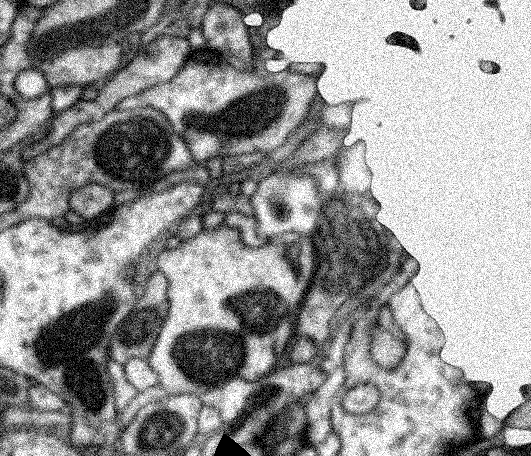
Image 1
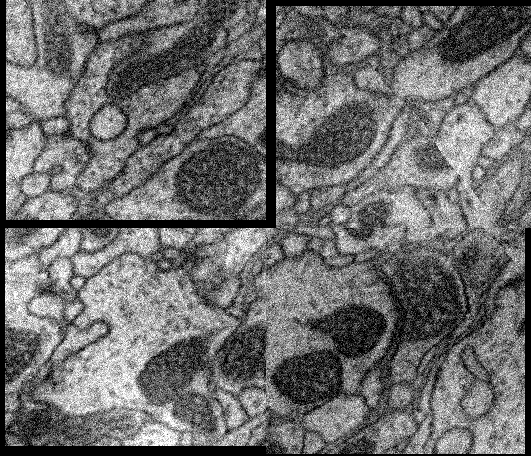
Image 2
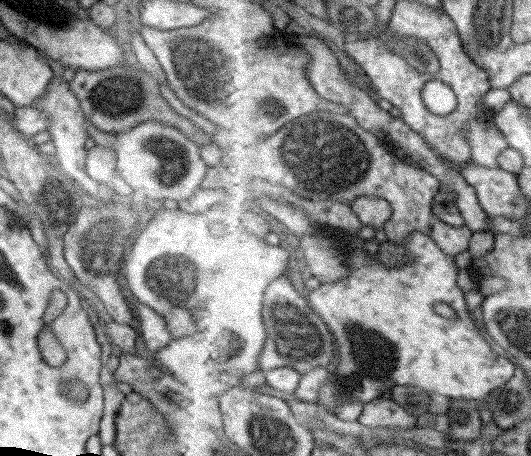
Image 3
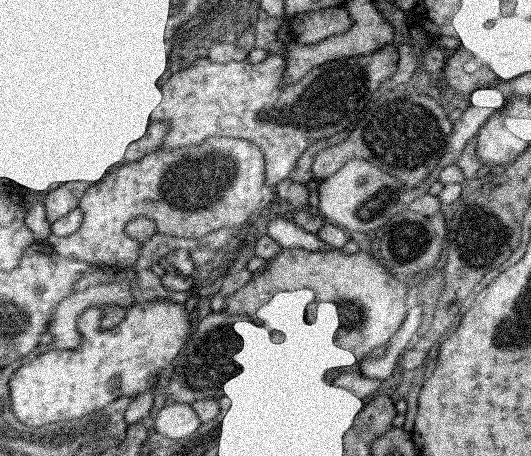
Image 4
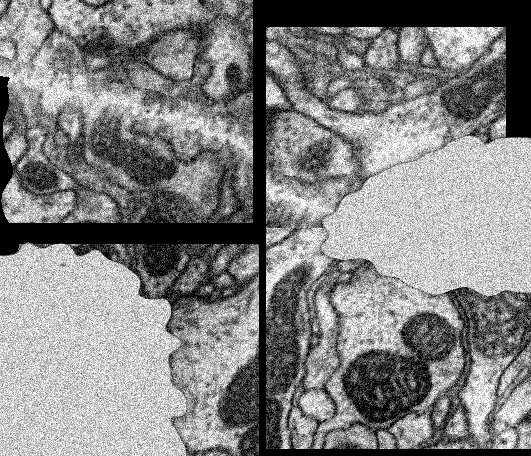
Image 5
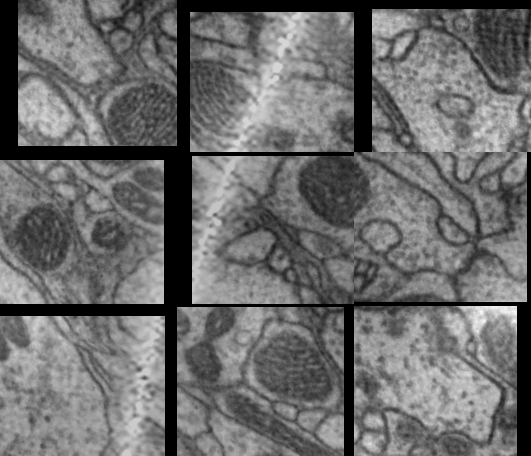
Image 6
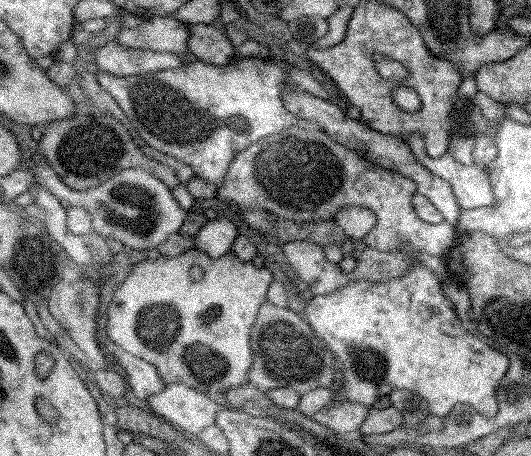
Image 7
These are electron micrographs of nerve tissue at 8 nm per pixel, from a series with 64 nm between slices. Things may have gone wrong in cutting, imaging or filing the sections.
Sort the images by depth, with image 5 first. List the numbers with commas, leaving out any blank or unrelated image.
5, 1, 2, 3, 7, 6, 4

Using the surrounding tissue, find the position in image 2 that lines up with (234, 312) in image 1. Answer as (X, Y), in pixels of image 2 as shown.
(327, 332)

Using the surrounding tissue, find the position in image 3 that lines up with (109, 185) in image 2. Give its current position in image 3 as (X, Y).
(434, 160)

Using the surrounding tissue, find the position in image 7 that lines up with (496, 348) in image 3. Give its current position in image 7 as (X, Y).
(489, 342)

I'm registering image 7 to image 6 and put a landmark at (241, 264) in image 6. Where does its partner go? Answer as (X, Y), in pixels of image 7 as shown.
(207, 257)

